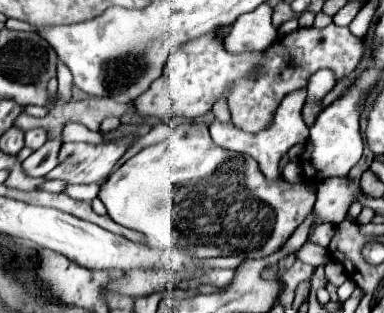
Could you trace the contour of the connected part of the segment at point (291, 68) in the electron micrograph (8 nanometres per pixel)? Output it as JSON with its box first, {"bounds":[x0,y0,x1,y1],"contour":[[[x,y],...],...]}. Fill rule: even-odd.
{"bounds":[130,23,364,133],"contour":[[[334,23],[324,29],[298,27],[276,39],[262,53],[230,53],[214,33],[208,33],[180,45],[178,51],[168,57],[164,75],[156,79],[144,95],[132,99],[130,105],[140,117],[196,119],[206,115],[212,105],[224,97],[232,113],[232,123],[248,133],[258,133],[270,127],[282,99],[292,91],[304,89],[318,69],[330,69],[334,71],[336,81],[342,81],[358,67],[362,57],[364,39],[354,37],[348,27],[338,27]],[[254,69],[258,69],[258,73],[254,73]]]}

